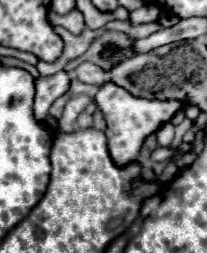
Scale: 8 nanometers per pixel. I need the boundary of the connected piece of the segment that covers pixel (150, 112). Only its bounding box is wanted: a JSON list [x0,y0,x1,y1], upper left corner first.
[96,84,184,168]

